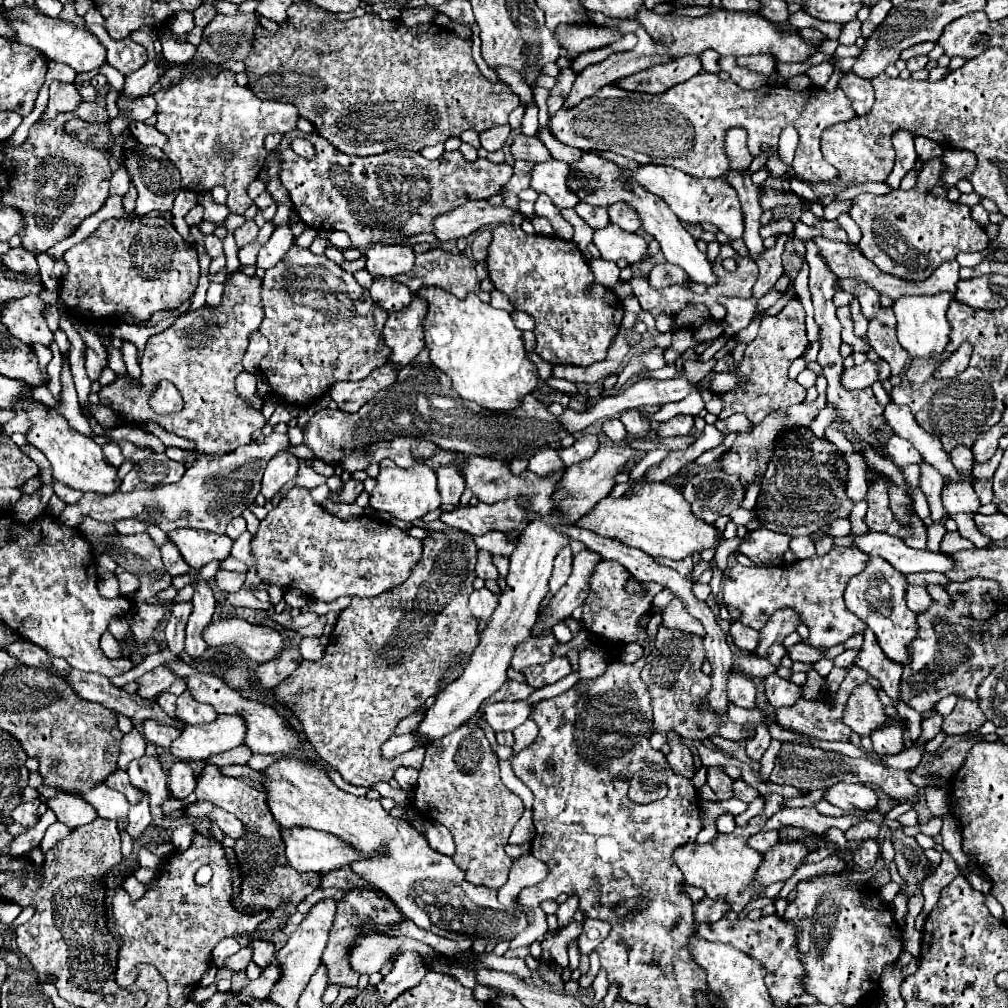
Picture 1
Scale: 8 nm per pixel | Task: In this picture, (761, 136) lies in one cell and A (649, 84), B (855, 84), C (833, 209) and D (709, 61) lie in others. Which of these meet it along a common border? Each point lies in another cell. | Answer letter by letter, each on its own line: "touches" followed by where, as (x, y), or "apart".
A: touches (651, 92)
B: touches (847, 98)
C: apart
D: touches (712, 73)

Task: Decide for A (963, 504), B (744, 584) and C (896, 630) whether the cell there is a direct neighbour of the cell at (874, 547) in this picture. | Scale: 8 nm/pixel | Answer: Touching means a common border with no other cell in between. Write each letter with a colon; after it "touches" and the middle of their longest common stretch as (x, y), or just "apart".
A: apart
B: touches (861, 550)
C: touches (889, 563)

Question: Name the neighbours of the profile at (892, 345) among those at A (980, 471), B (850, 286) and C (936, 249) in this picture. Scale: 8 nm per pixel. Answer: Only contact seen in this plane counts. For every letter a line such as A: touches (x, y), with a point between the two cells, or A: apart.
A: apart
B: touches (875, 313)
C: apart

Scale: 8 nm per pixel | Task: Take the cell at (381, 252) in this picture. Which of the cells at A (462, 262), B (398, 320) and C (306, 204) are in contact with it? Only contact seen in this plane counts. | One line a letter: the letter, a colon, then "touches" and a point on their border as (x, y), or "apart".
A: touches (409, 270)
B: apart
C: touches (376, 243)

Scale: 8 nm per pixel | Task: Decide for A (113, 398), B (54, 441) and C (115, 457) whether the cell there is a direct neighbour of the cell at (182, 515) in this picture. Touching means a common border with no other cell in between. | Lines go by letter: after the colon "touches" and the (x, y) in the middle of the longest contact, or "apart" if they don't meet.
A: touches (238, 447)
B: touches (101, 492)
C: apart

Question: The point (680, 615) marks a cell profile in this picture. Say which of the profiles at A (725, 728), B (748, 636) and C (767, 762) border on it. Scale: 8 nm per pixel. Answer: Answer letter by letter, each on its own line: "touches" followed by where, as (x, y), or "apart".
A: touches (667, 626)
B: apart
C: apart

